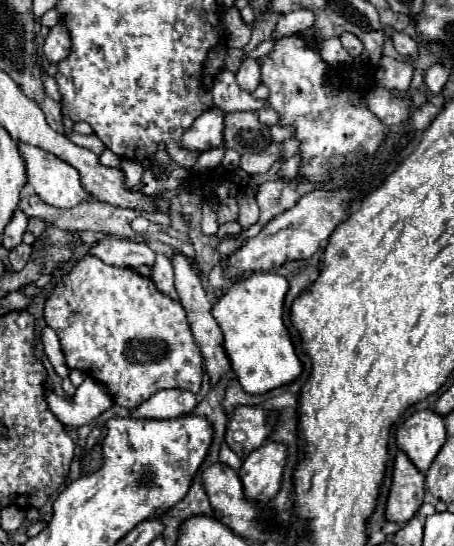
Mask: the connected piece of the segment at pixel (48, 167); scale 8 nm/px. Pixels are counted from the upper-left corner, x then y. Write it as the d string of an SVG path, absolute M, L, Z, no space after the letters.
M24 142L16 144L26 164L28 184L42 202L68 210L86 200L86 192L80 186L80 176L70 164Z

